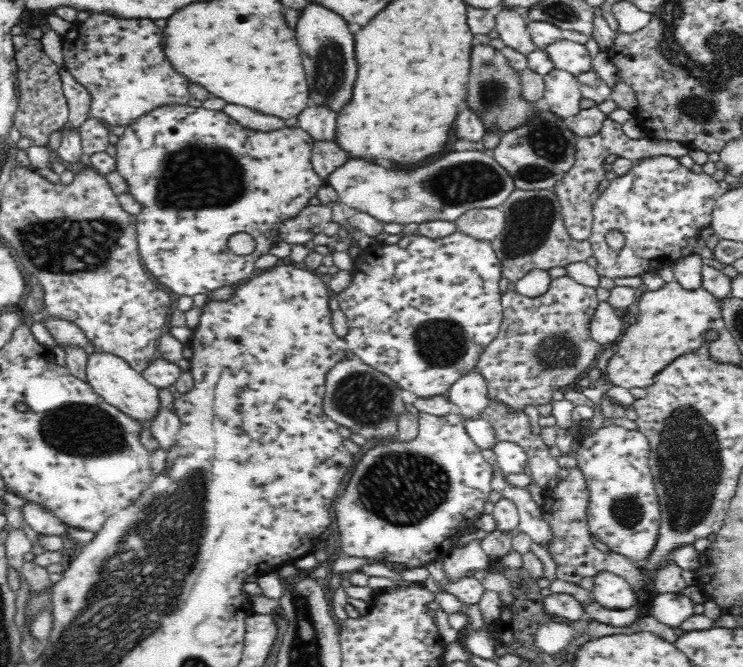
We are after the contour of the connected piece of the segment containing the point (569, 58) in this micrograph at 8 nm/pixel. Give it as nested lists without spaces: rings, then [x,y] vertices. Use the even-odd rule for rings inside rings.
[[[562,38],[545,46],[543,51],[553,62],[554,68],[566,70],[576,76],[592,69],[592,56],[584,44]]]

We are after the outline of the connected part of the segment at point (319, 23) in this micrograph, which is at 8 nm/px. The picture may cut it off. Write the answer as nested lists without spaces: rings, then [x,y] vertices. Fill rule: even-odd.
[[[308,2],[296,20],[296,40],[302,50],[305,73],[308,74],[310,103],[330,105],[338,112],[348,100],[356,78],[356,58],[354,58],[354,36],[348,22],[326,8],[320,2]]]

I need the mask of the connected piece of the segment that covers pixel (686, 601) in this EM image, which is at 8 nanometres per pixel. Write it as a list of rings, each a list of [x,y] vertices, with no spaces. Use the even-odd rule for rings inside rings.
[[[680,591],[658,593],[651,603],[652,616],[673,629],[694,614],[694,602]]]

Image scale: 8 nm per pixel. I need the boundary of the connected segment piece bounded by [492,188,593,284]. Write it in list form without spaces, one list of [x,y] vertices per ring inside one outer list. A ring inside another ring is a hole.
[[[516,189],[499,207],[505,213],[505,229],[492,240],[492,247],[504,263],[503,277],[515,284],[532,270],[551,270],[593,256],[588,240],[576,240],[566,229],[556,191]]]

